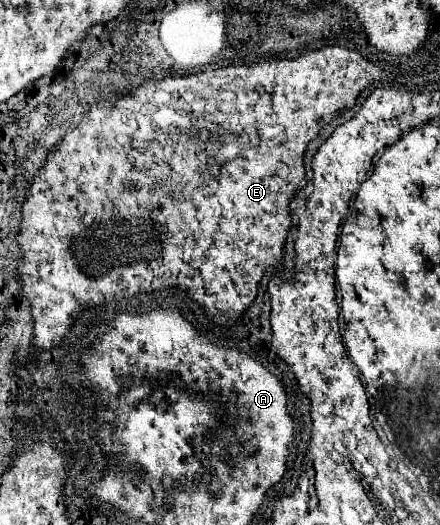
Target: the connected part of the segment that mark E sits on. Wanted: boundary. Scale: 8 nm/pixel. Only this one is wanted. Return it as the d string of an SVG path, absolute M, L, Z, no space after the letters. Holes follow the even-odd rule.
M331 45L319 51L309 51L305 57L285 59L285 61L269 61L269 63L255 63L255 65L233 65L215 71L199 71L187 77L167 77L161 81L143 81L131 95L115 95L109 93L91 107L83 121L75 129L71 129L63 141L51 151L47 163L35 175L27 199L23 203L23 223L17 243L21 245L23 261L19 265L19 277L23 283L23 297L31 303L31 313L35 319L35 351L51 349L53 345L65 345L65 331L75 321L77 311L87 305L101 305L111 299L125 299L135 293L155 291L161 287L181 287L185 289L199 305L207 309L207 313L219 321L233 325L235 319L253 303L257 293L257 283L265 275L269 267L281 265L283 259L283 243L289 231L289 201L299 187L306 185L305 171L303 171L303 151L317 133L319 133L319 119L331 121L337 117L339 111L351 109L361 92L377 77L381 77L381 69L367 61L353 49ZM181 169L181 177L169 177L171 171Z

